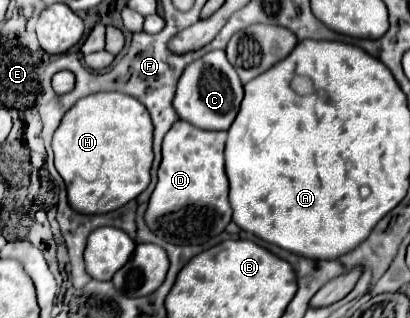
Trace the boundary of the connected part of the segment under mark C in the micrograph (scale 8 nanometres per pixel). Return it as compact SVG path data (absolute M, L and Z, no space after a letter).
M213 50L185 68L185 72L177 84L177 94L175 94L173 106L179 114L179 118L183 118L185 122L189 122L197 128L227 130L239 112L241 100L243 100L243 86L241 86L241 80L237 76L235 68L229 64L225 52Z

